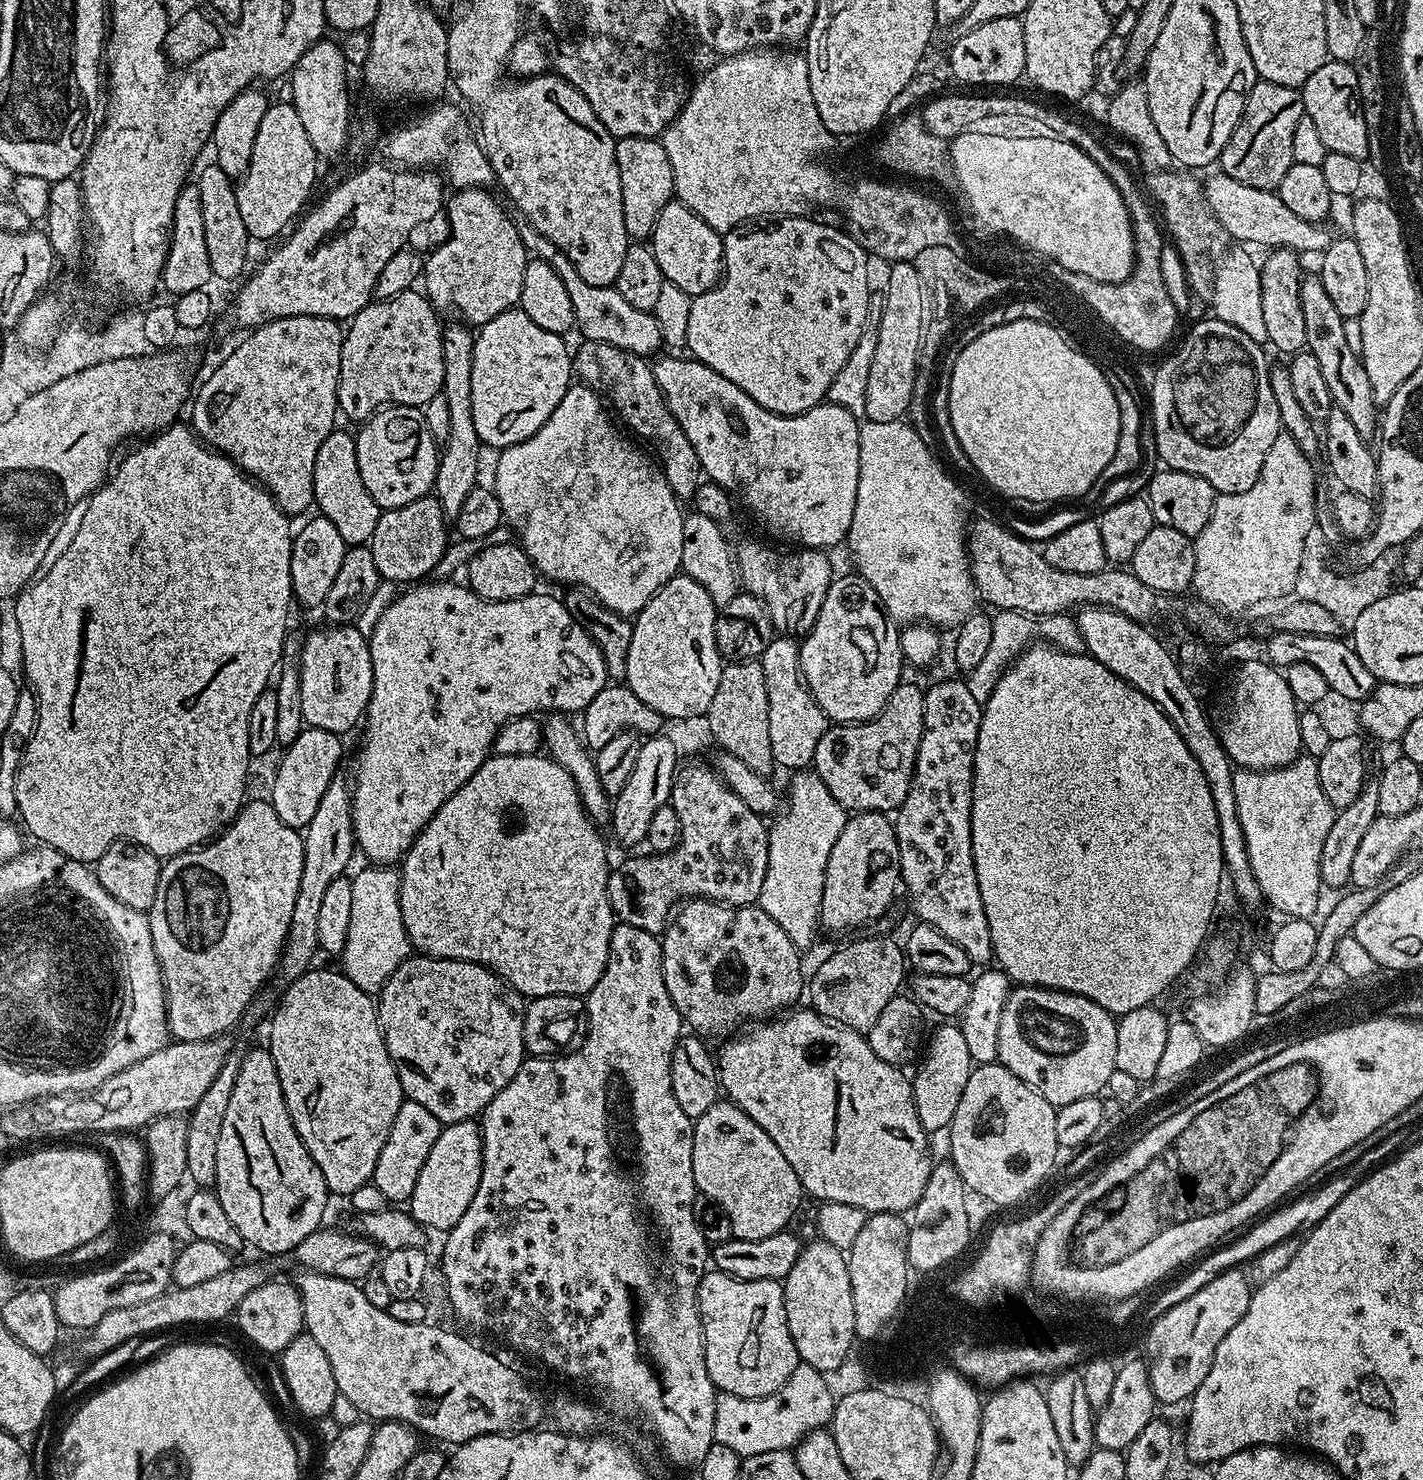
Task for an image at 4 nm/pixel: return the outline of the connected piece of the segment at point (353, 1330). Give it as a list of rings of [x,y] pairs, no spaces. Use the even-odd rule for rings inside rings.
[[[307,1270],[299,1273],[301,1276],[294,1280],[296,1289],[300,1291],[302,1298],[302,1310],[304,1311],[304,1327],[307,1335],[314,1338],[314,1342],[318,1342],[318,1346],[322,1346],[326,1358],[330,1361],[330,1370],[334,1370],[334,1382],[336,1383],[336,1391],[342,1398],[346,1398],[352,1405],[356,1406],[360,1411],[361,1417],[367,1418],[372,1422],[383,1422],[386,1420],[398,1420],[402,1424],[408,1424],[415,1428],[421,1437],[433,1436],[441,1445],[452,1444],[451,1446],[459,1446],[470,1442],[479,1436],[503,1436],[513,1432],[531,1432],[539,1429],[540,1424],[546,1420],[546,1404],[544,1408],[544,1400],[507,1364],[504,1360],[499,1360],[492,1352],[487,1352],[484,1348],[479,1348],[472,1340],[467,1340],[464,1336],[459,1336],[456,1332],[451,1332],[448,1328],[439,1328],[433,1322],[425,1322],[423,1324],[415,1324],[414,1322],[398,1322],[398,1318],[390,1318],[388,1309],[373,1306],[366,1299],[363,1287],[355,1280],[343,1280],[342,1278],[334,1278],[330,1274],[318,1274],[317,1272],[309,1272]]]

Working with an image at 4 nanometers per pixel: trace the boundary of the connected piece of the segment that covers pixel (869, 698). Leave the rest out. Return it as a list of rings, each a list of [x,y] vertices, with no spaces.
[[[859,575],[844,576],[833,579],[828,587],[826,598],[822,602],[822,610],[818,610],[818,618],[814,626],[799,641],[800,672],[804,675],[804,685],[810,690],[814,702],[829,721],[837,725],[862,724],[865,720],[873,720],[890,702],[890,694],[902,683],[900,676],[906,667],[903,648],[900,645],[901,629],[884,611],[884,604],[874,594],[874,590],[861,580]]]

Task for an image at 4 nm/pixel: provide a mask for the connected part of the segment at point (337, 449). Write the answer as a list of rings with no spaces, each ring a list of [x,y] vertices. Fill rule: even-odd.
[[[334,430],[318,446],[318,456],[314,458],[312,498],[319,515],[334,524],[348,546],[364,546],[371,541],[382,510],[374,498],[370,498],[370,490],[366,490],[362,474],[358,474],[356,438],[351,431]]]

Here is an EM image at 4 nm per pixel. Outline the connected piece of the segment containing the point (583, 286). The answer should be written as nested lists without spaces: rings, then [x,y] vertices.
[[[521,223],[519,230],[524,247],[529,253],[535,259],[544,260],[550,266],[554,266],[558,278],[562,278],[566,291],[570,293],[570,303],[574,306],[575,331],[580,331],[584,340],[606,342],[610,346],[618,346],[618,350],[626,350],[630,354],[645,358],[655,357],[661,351],[658,322],[652,317],[651,312],[643,312],[635,306],[630,306],[630,302],[626,302],[626,298],[622,298],[622,294],[618,294],[614,286],[590,286],[590,282],[582,282],[582,274],[574,270],[574,262],[570,262],[570,258],[566,258],[566,254],[562,254],[562,250],[558,250],[558,246],[550,242],[550,238],[538,234],[538,230],[534,230],[532,224]]]

